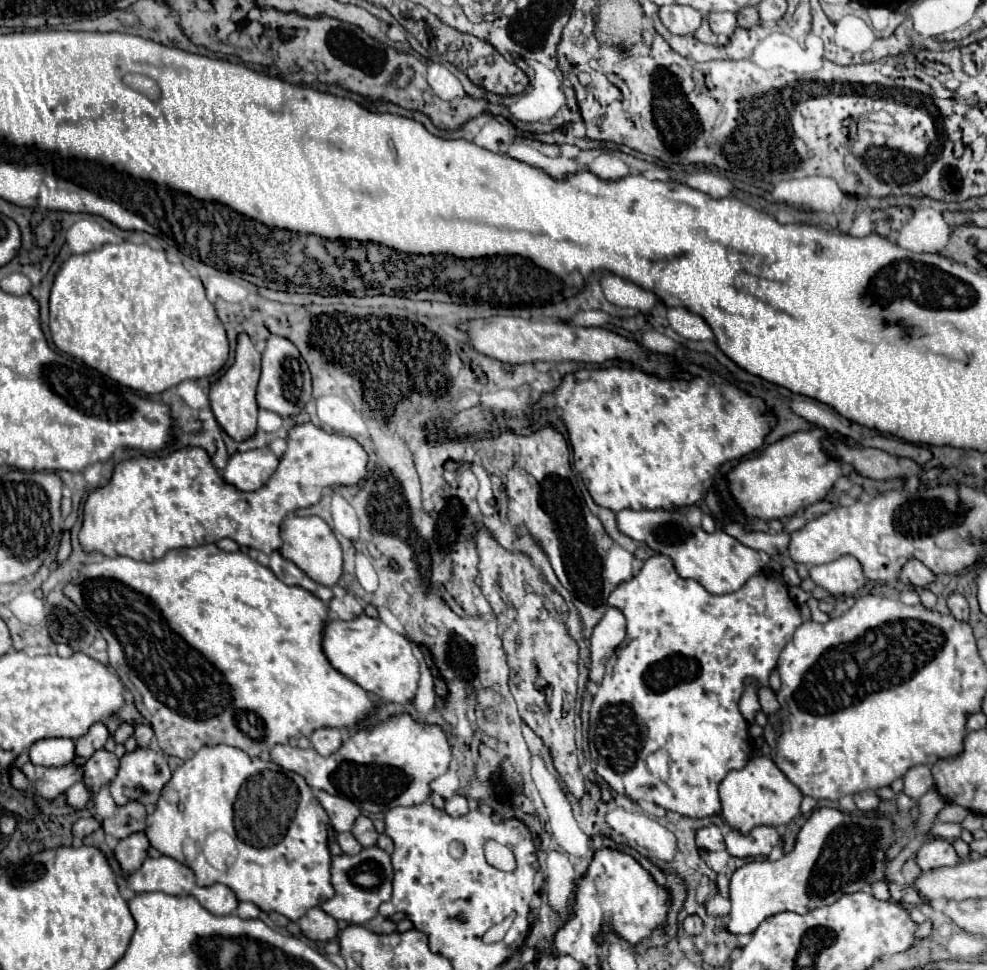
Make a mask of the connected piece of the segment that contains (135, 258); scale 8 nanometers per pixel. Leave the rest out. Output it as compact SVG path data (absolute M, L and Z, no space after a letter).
M121 241L83 255L71 255L53 281L49 317L51 337L59 351L83 361L125 387L149 395L163 393L185 379L209 377L217 373L229 357L225 329L213 303L205 297L203 283L181 263L167 261L165 251L151 249L143 243L135 245Z

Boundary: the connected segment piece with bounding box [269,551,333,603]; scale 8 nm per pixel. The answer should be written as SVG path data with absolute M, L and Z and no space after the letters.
M273 551L271 553L271 563L269 563L271 571L285 583L285 585L291 585L291 587L303 587L305 591L313 593L315 597L319 597L323 603L329 603L329 599L333 597L331 589L325 587L325 585L319 585L315 583L313 579L309 579L293 561L285 559L279 551Z

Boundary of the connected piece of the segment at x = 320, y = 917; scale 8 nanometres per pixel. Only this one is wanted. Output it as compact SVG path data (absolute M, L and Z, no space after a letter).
M313 907L309 909L301 919L299 919L299 927L303 931L303 935L307 935L311 941L331 941L337 937L337 921L327 915L321 907Z

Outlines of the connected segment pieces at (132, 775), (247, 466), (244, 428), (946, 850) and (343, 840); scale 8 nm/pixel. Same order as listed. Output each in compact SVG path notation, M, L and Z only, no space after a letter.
M137 747L133 753L125 753L121 759L121 767L117 777L111 781L111 795L117 805L125 805L129 801L139 801L143 805L157 803L159 793L163 785L171 779L171 769L167 765L167 759L161 753L155 753L151 749Z
M253 449L231 455L227 467L221 471L221 477L227 485L237 487L239 491L257 491L269 481L277 465L279 459L273 453L263 453L261 449Z
M239 333L233 365L209 387L211 411L213 411L215 419L219 421L219 425L235 441L243 441L257 431L257 411L259 409L257 409L257 401L255 401L255 389L259 383L259 373L261 373L261 353L255 349L255 345L247 333Z
M933 839L929 843L923 843L921 849L917 851L917 865L923 871L931 871L935 867L945 867L945 865L957 865L959 857L953 849L953 845L945 839Z
M339 833L337 841L339 841L339 845L341 845L341 849L343 849L345 855L357 855L361 851L359 841L351 833Z

